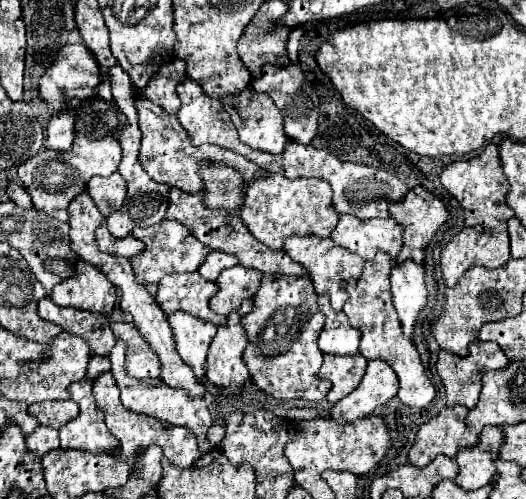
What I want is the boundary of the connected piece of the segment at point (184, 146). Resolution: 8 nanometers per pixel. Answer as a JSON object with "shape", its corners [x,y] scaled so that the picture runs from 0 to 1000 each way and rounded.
{"shape":[[[255,188],[255,208],[262,220],[262,248],[270,261],[270,293],[266,293],[262,325],[270,329],[270,337],[281,345],[281,353],[289,361],[323,369],[327,377],[342,377],[350,385],[380,385],[380,381],[388,381],[388,361],[376,353],[380,325],[418,325],[426,333],[441,333],[460,349],[464,369],[479,365],[483,357],[490,357],[498,349],[498,337],[490,337],[471,317],[445,309],[441,301],[430,301],[430,297],[418,297],[407,289],[365,293],[350,257],[342,257],[338,236],[331,228],[319,228],[308,212],[300,212],[278,196],[266,196],[262,188]]]}

